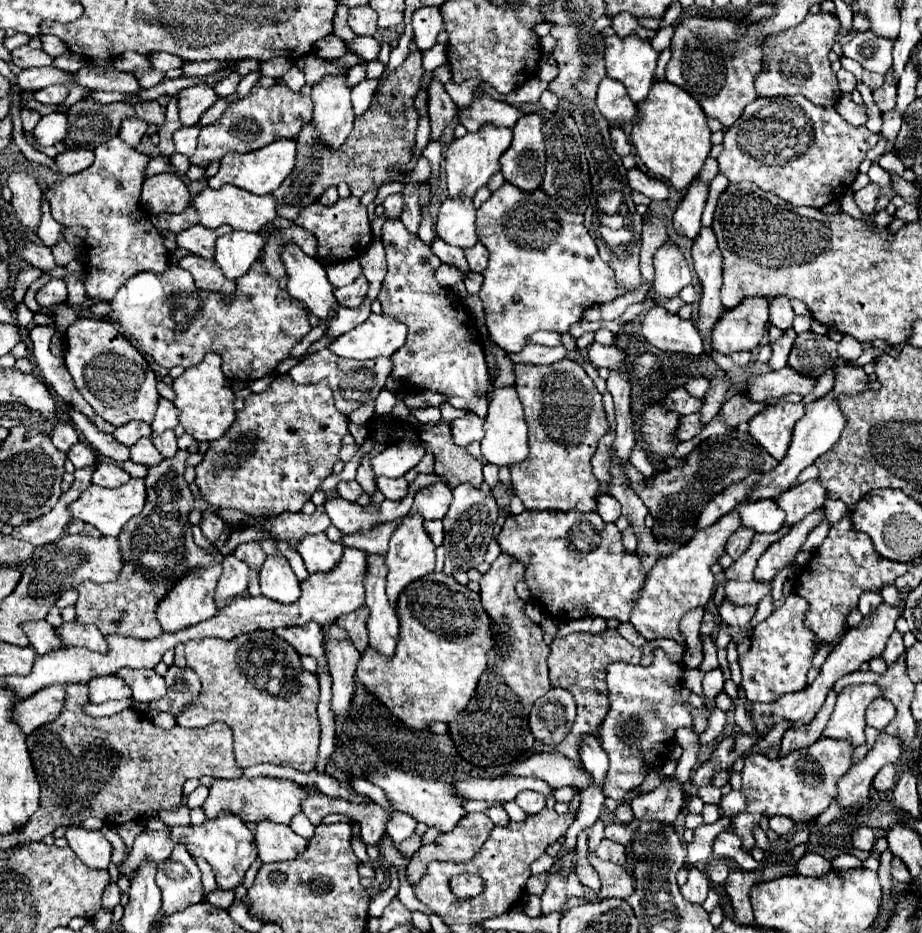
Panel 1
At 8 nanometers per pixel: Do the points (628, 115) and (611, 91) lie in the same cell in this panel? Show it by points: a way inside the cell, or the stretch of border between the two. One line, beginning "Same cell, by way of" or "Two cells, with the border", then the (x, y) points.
Same cell, by way of (611, 110)

